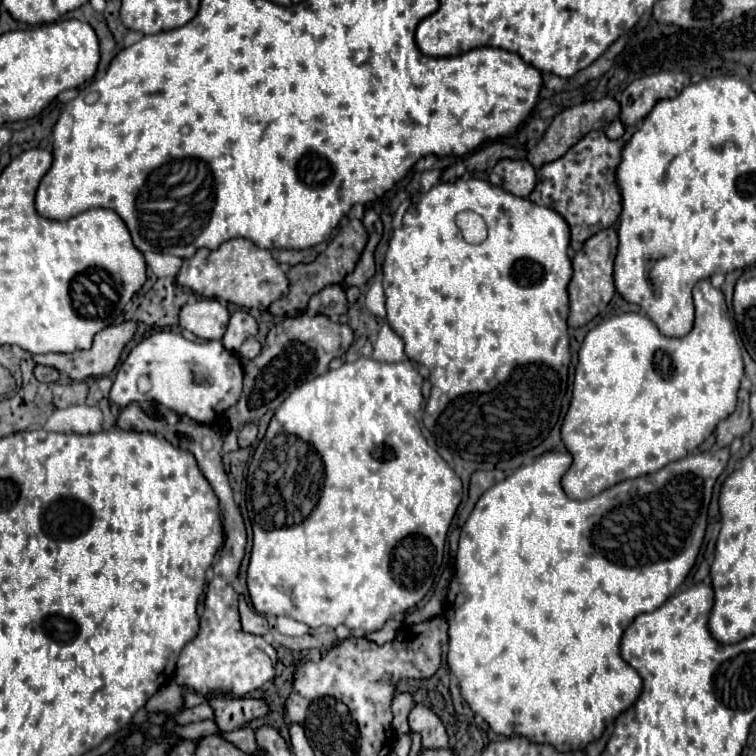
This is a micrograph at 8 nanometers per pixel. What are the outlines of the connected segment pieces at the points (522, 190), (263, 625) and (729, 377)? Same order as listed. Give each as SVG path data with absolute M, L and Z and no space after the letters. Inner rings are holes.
M499 160L489 172L489 182L505 188L507 192L527 198L535 188L535 168L529 160Z
M243 596L239 598L239 614L241 614L241 624L243 624L243 630L249 632L249 634L257 634L257 636L265 636L269 626L267 626L267 620L265 616L257 614L253 608L249 608L249 605Z
M701 280L695 284L693 288L693 300L695 300L695 326L693 330L683 336L683 338L669 338L669 336L663 336L657 326L647 318L647 316L641 316L641 314L635 314L635 312L629 312L629 314L619 314L619 316L613 316L605 322L601 322L601 326L597 324L593 330L589 330L589 334L585 336L581 348L579 348L579 362L577 362L577 368L575 368L575 380L573 380L573 396L571 396L571 404L569 404L569 410L565 414L565 420L563 420L563 426L561 426L561 440L565 444L565 448L569 450L569 454L573 456L573 464L571 468L565 472L561 484L563 484L563 490L569 498L575 498L575 500L585 500L585 498L591 498L591 496L597 496L601 494L603 490L615 486L617 482L623 482L623 480L629 480L629 478L637 478L637 476L645 476L645 474L651 474L651 472L657 472L659 468L667 466L669 462L675 462L679 458L685 458L687 454L691 454L709 434L713 434L715 426L725 420L729 414L733 414L735 410L735 402L737 402L737 390L739 390L739 384L741 384L741 378L743 378L743 358L740 341L738 334L731 326L731 318L729 318L729 310L727 310L727 304L725 304L725 298L721 294L721 290L713 288L709 280Z

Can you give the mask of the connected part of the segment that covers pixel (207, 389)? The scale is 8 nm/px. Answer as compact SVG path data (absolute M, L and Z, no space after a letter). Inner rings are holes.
M169 328L158 330L139 342L125 362L121 364L115 382L111 386L109 400L117 406L125 408L131 402L151 400L179 412L181 416L189 416L195 422L211 424L221 412L237 404L243 390L243 364L241 358L233 352L227 352L221 340L209 340L203 344L195 344ZM193 364L203 364L209 368L213 384L195 384L195 376L191 372ZM143 382L149 382L149 390Z

